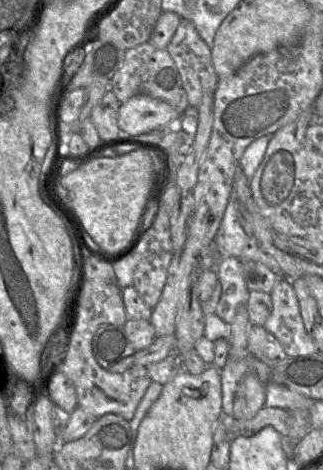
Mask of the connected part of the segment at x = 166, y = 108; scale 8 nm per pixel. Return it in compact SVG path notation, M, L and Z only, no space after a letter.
M140 94L120 105L117 123L122 136L138 136L157 128L174 127L180 117L170 104Z

